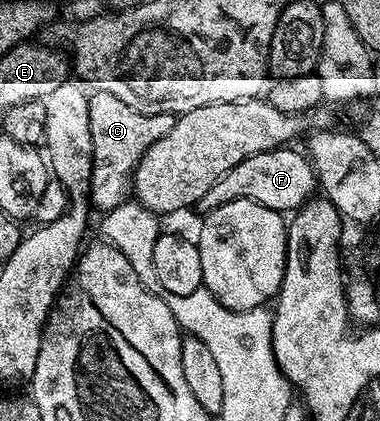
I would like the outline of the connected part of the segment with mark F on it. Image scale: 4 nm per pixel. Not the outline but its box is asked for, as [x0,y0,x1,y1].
[195,146,318,214]

